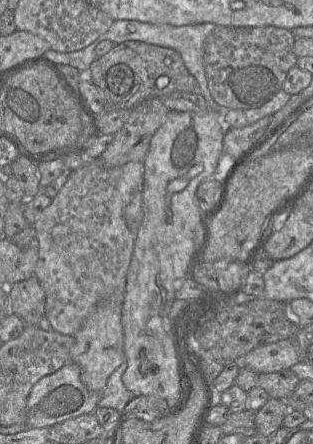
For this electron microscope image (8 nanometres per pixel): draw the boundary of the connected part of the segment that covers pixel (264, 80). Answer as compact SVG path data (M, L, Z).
M217 26L204 41L204 68L208 89L223 110L257 109L283 88L291 68L297 65L296 38L290 30L274 26Z

